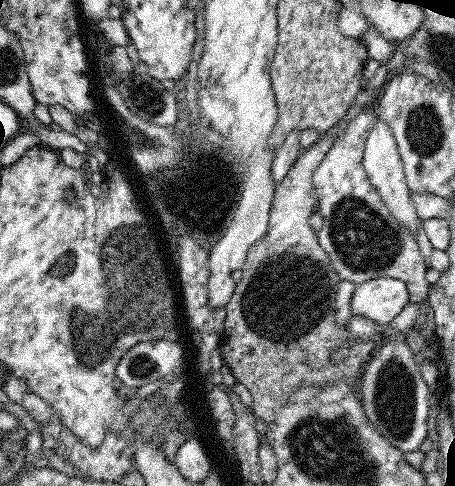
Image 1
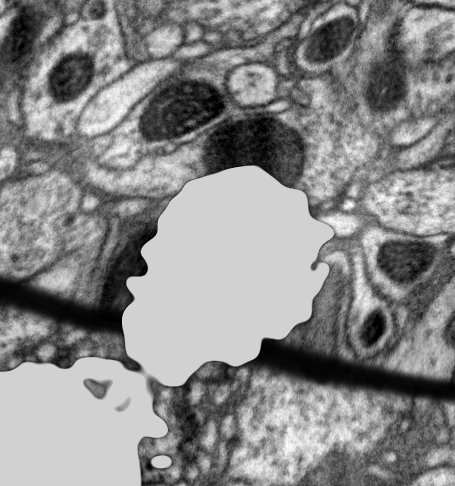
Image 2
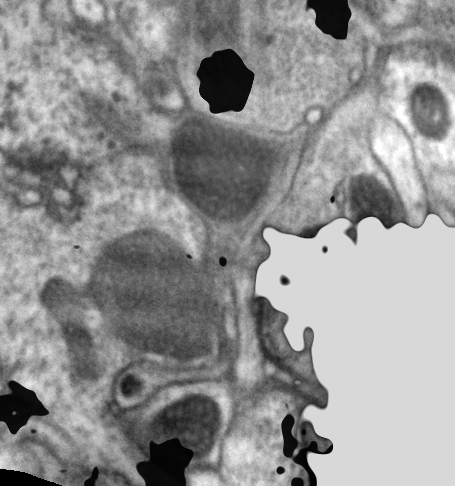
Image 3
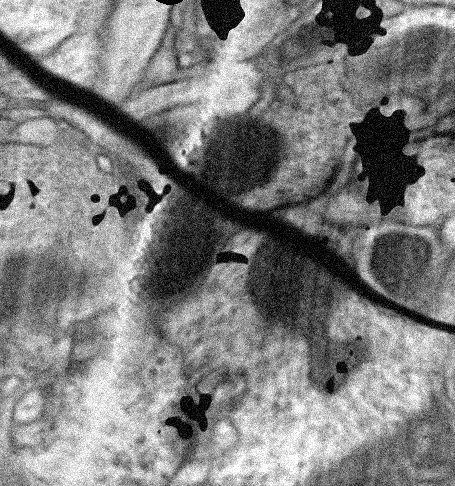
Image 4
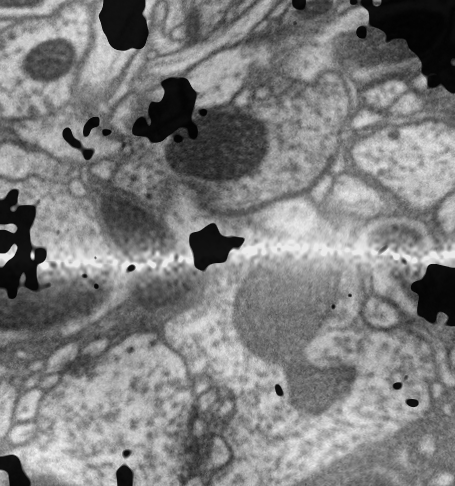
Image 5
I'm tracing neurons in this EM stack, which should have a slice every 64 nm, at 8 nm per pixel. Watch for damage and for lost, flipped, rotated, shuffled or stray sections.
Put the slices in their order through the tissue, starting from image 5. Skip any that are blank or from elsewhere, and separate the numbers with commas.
5, 4, 3, 2, 1

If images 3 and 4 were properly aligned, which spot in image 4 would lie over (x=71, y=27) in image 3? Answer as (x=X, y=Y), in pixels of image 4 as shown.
(x=52, y=421)

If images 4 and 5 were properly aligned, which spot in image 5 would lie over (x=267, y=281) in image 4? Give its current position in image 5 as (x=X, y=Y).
(x=249, y=324)

